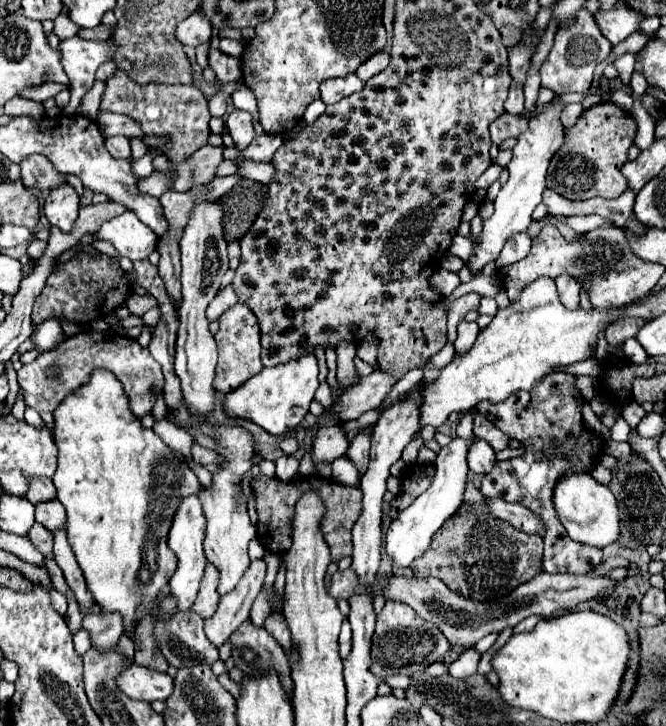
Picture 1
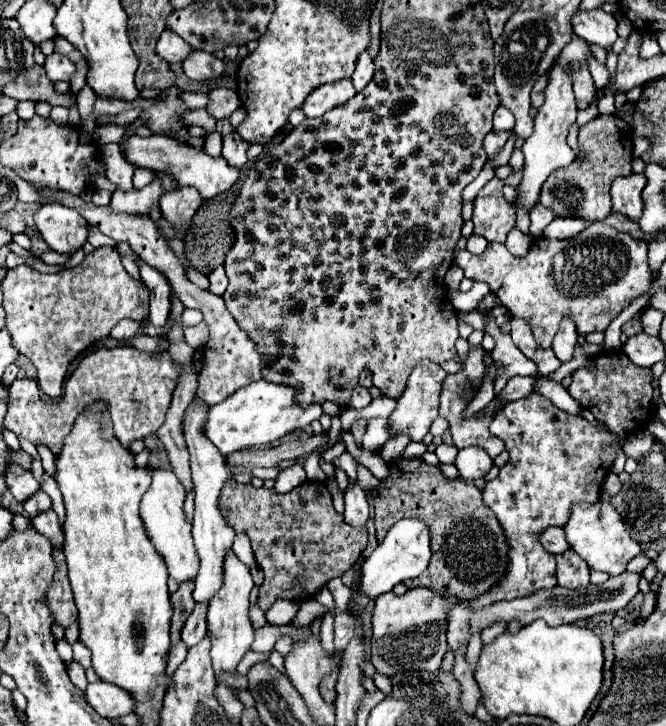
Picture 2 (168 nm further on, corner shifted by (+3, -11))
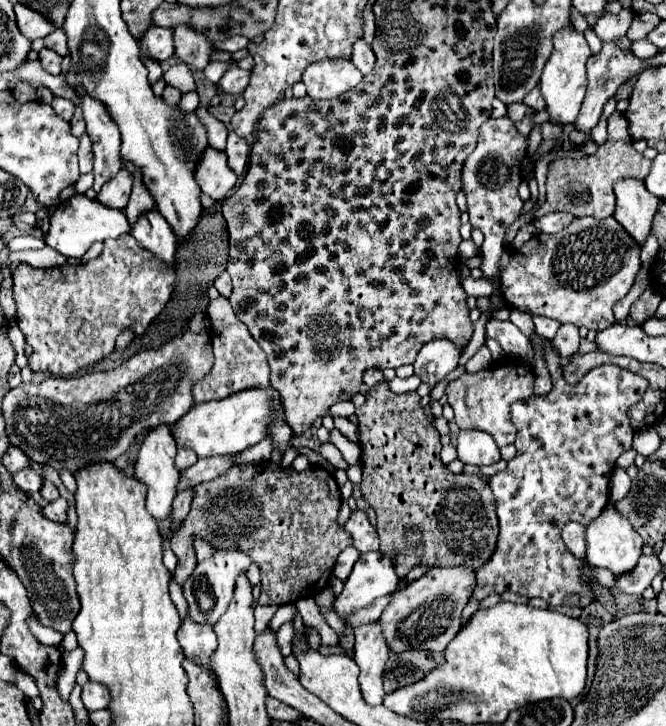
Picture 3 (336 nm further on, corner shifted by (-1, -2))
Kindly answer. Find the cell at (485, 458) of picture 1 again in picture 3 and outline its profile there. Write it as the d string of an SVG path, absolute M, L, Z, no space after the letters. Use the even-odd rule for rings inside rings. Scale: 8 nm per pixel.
M460 431L458 441L458 459L466 465L492 465L500 461L500 449L496 441L484 431Z

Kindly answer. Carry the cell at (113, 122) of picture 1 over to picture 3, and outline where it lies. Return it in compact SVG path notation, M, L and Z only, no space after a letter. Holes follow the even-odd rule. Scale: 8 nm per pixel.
M208 147L204 151L202 161L198 163L196 169L196 181L200 185L200 189L214 197L216 201L224 201L230 193L230 189L234 189L238 177L236 173L228 167L226 163L226 155L222 151L216 151L212 147Z

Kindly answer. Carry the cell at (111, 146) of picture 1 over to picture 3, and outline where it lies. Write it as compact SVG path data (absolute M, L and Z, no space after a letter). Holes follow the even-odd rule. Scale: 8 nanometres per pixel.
M120 171L116 177L112 177L108 183L104 183L104 187L96 195L96 199L108 207L124 211L124 207L128 205L130 191L132 191L132 175L128 171Z

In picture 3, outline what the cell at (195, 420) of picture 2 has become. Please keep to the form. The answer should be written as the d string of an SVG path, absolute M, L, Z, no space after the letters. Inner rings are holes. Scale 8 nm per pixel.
M218 549L218 551L214 551L214 555L210 559L206 559L200 565L196 565L194 573L186 579L186 583L182 587L182 593L184 593L186 601L188 601L188 619L192 619L194 623L216 625L216 621L220 619L220 615L224 615L224 611L228 609L228 603L232 601L236 579L250 567L250 563L252 563L250 557L246 553L242 553L242 551L236 551L236 549ZM200 595L208 595L208 597L214 599L214 607L208 613L200 611L200 605L198 605Z

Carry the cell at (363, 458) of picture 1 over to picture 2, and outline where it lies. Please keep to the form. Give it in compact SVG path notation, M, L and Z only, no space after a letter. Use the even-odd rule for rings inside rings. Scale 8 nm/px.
M348 482L344 490L344 520L352 526L362 526L368 520L368 496L358 482Z

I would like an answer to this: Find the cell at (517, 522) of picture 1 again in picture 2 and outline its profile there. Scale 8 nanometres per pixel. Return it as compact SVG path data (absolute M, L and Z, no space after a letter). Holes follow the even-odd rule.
M546 528L542 534L540 534L540 544L544 546L546 552L550 554L558 554L558 552L564 552L568 550L568 542L566 542L566 536L564 536L564 530L562 528Z

